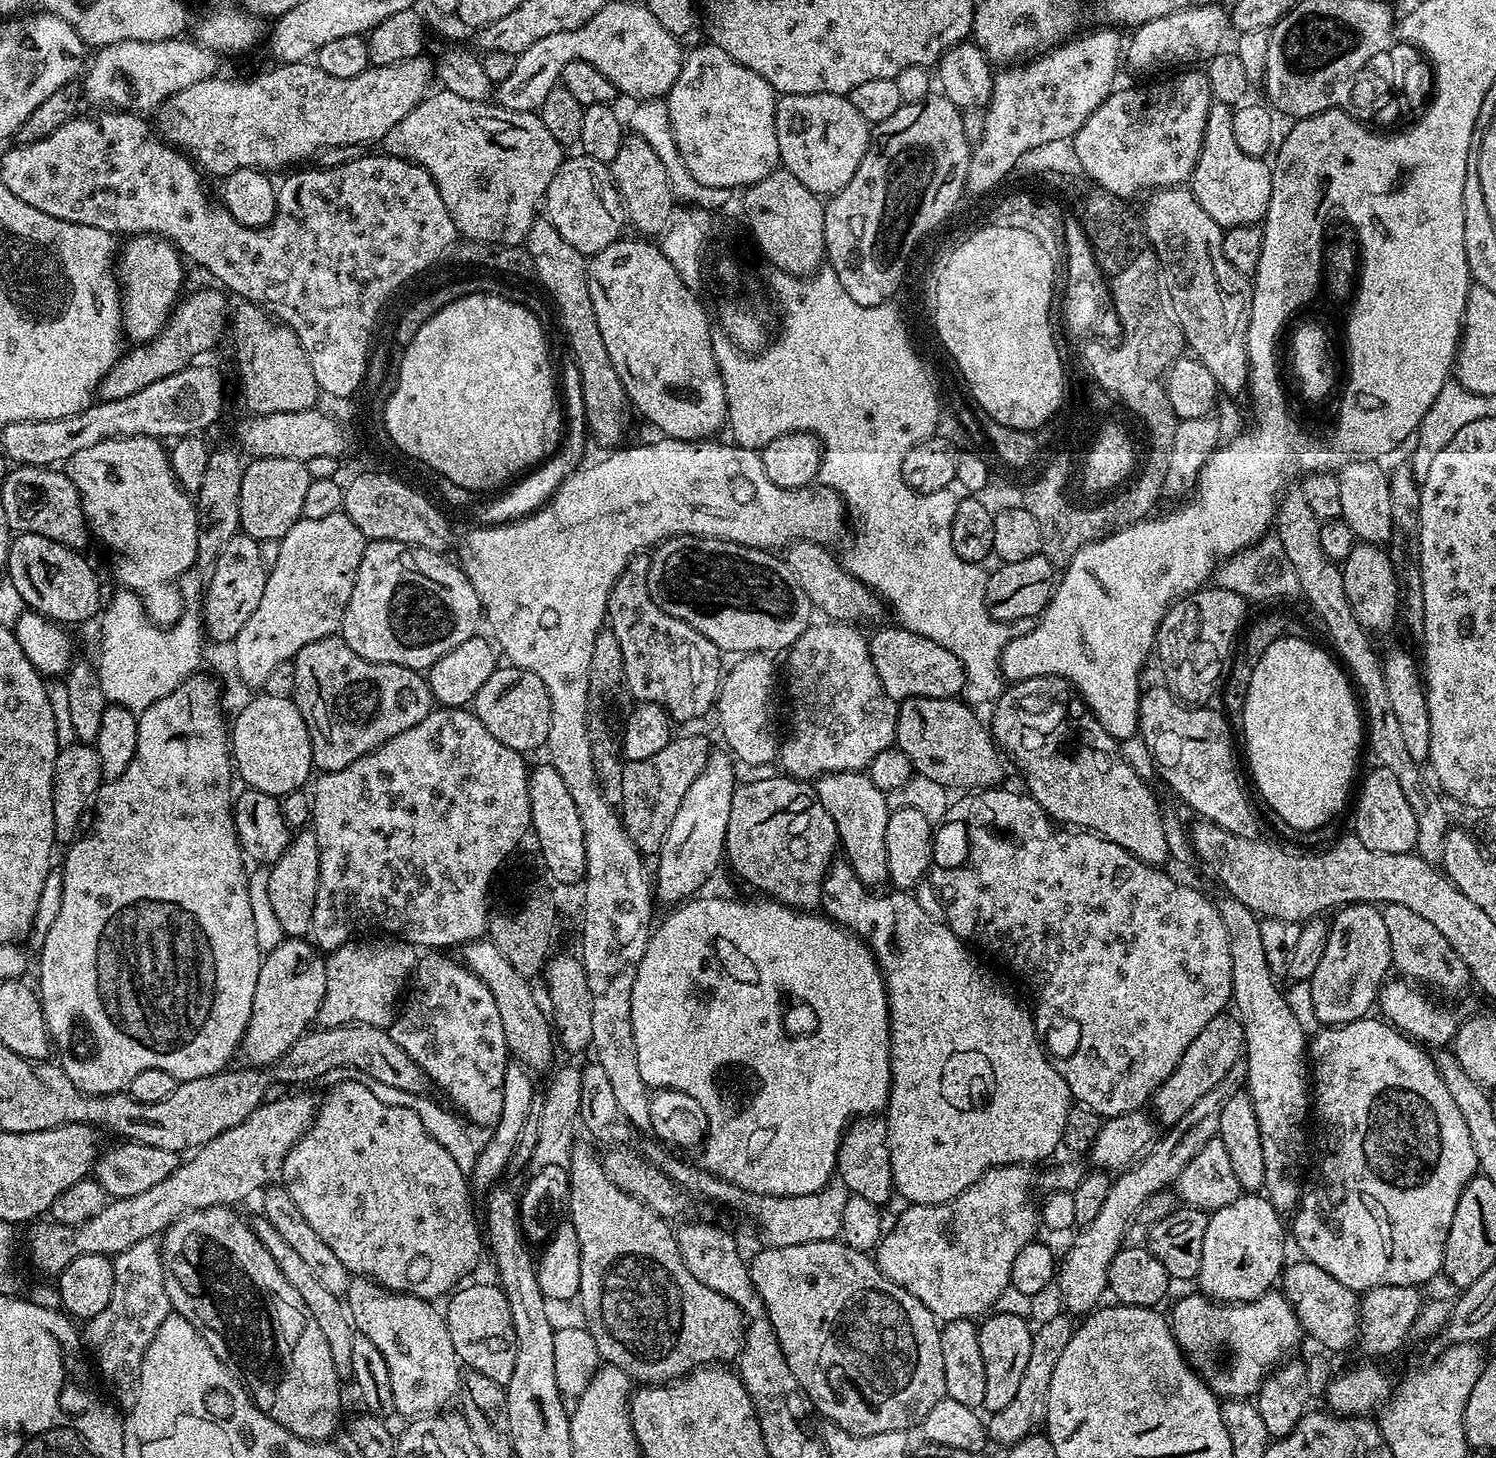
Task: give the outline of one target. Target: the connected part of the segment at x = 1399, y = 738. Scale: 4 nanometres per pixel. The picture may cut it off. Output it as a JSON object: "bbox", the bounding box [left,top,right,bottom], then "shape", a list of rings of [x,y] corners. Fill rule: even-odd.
{"bbox":[1274,486,1450,865],"shape":[[[1298,486],[1289,487],[1281,495],[1274,521],[1274,534],[1281,540],[1282,548],[1286,550],[1286,555],[1294,566],[1302,596],[1308,599],[1309,606],[1324,623],[1324,628],[1332,639],[1331,647],[1335,655],[1342,661],[1351,683],[1362,697],[1362,712],[1366,717],[1367,751],[1369,748],[1376,755],[1375,763],[1379,767],[1390,770],[1390,774],[1398,778],[1398,786],[1402,786],[1402,795],[1406,797],[1406,802],[1410,802],[1410,810],[1414,810],[1414,822],[1418,822],[1415,851],[1426,862],[1439,865],[1444,859],[1444,843],[1450,827],[1448,808],[1444,805],[1445,797],[1426,772],[1424,777],[1424,772],[1420,769],[1423,767],[1414,758],[1410,758],[1409,752],[1406,751],[1402,729],[1398,717],[1394,714],[1394,706],[1390,703],[1390,690],[1386,690],[1384,665],[1381,657],[1379,655],[1376,657],[1369,633],[1358,622],[1358,618],[1354,618],[1354,610],[1346,598],[1341,565],[1326,558],[1326,550],[1322,550],[1321,523],[1314,510],[1310,510],[1310,505],[1306,503],[1306,498]]]}

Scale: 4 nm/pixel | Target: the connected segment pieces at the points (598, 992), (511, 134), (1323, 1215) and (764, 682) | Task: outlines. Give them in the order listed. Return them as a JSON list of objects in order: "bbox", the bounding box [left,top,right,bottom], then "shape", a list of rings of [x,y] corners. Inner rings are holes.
[{"bbox":[458,438,846,1020],"shape":[[[660,438],[657,444],[640,444],[637,448],[621,446],[609,451],[605,460],[597,464],[585,463],[569,473],[556,489],[555,495],[531,515],[499,526],[477,526],[473,532],[466,533],[458,540],[458,567],[466,573],[468,581],[480,596],[483,619],[492,627],[499,651],[508,655],[507,663],[511,667],[538,674],[538,678],[542,678],[542,686],[546,686],[550,694],[547,759],[558,770],[558,774],[562,774],[562,782],[566,782],[566,790],[570,790],[570,798],[574,798],[574,806],[578,806],[578,818],[582,818],[582,834],[586,842],[586,870],[582,881],[582,959],[590,986],[590,998],[596,996],[596,1020],[632,1020],[630,1002],[634,978],[654,928],[654,892],[650,887],[649,873],[648,876],[644,873],[645,857],[629,838],[621,813],[600,789],[586,726],[590,650],[594,650],[596,635],[602,631],[605,623],[608,595],[614,582],[624,575],[624,568],[633,556],[672,536],[711,536],[747,548],[765,550],[783,549],[793,540],[809,540],[815,544],[833,546],[844,536],[846,505],[833,488],[774,486],[774,482],[770,482],[770,477],[766,475],[766,466],[762,466],[757,449],[742,448],[732,442],[716,442],[712,438]]]},{"bbox":[382,90,566,246],"shape":[[[436,90],[433,96],[432,93],[425,95],[424,99],[419,100],[416,107],[410,110],[410,114],[406,114],[406,118],[402,118],[402,122],[390,126],[390,130],[384,135],[382,147],[387,155],[410,160],[413,164],[422,166],[430,174],[430,178],[434,178],[434,182],[438,186],[438,194],[442,194],[442,202],[446,202],[446,210],[450,210],[450,218],[455,222],[456,231],[461,237],[480,240],[484,244],[510,244],[513,246],[523,245],[527,241],[528,231],[538,218],[538,209],[541,207],[544,195],[548,193],[550,182],[566,159],[565,149],[556,141],[554,134],[550,134],[550,130],[546,130],[546,126],[542,126],[536,112],[512,112],[510,109],[499,107],[492,102],[483,104],[470,102],[466,98],[458,98],[458,94],[450,94],[443,90]]]},{"bbox":[1290,1018,1478,1294],"shape":[[[1365,1018],[1355,1020],[1349,1024],[1338,1024],[1335,1026],[1321,1027],[1320,1031],[1315,1033],[1310,1040],[1310,1064],[1311,1079],[1314,1081],[1314,1116],[1320,1119],[1320,1128],[1324,1131],[1324,1140],[1328,1143],[1328,1149],[1324,1152],[1324,1157],[1320,1160],[1320,1181],[1316,1184],[1313,1192],[1305,1191],[1301,1195],[1300,1203],[1291,1217],[1292,1228],[1290,1224],[1290,1236],[1296,1239],[1296,1244],[1300,1247],[1299,1255],[1303,1259],[1314,1262],[1314,1266],[1322,1266],[1322,1270],[1326,1270],[1326,1274],[1334,1274],[1334,1278],[1338,1278],[1338,1282],[1342,1282],[1342,1286],[1351,1288],[1357,1294],[1363,1294],[1369,1288],[1377,1288],[1380,1284],[1386,1286],[1424,1286],[1428,1280],[1434,1278],[1442,1272],[1444,1267],[1444,1247],[1446,1246],[1446,1238],[1450,1234],[1450,1222],[1454,1222],[1454,1210],[1458,1210],[1458,1198],[1462,1194],[1462,1190],[1471,1182],[1473,1176],[1477,1175],[1478,1165],[1476,1163],[1476,1155],[1474,1154],[1474,1142],[1470,1142],[1470,1130],[1466,1130],[1466,1121],[1462,1119],[1462,1113],[1458,1111],[1458,1105],[1454,1102],[1454,1098],[1450,1098],[1450,1090],[1446,1090],[1446,1082],[1442,1082],[1442,1078],[1436,1073],[1436,1062],[1431,1055],[1427,1056],[1425,1049],[1421,1047],[1417,1041],[1407,1037],[1404,1033],[1399,1032],[1397,1028],[1385,1022],[1383,1019]]]},{"bbox":[715,654,778,764],"shape":[[[744,654],[723,677],[715,711],[720,711],[720,728],[728,742],[727,751],[744,764],[768,764],[777,759],[778,740],[768,729],[768,695],[772,692],[772,664],[767,655]]]}]

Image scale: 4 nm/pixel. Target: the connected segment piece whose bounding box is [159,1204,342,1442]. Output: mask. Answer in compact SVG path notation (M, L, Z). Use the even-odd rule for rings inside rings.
M222 1204L213 1208L199 1208L178 1217L162 1233L159 1246L160 1257L164 1263L166 1294L172 1303L172 1312L186 1318L194 1326L194 1330L198 1330L198 1334L202 1334L206 1346L231 1370L233 1377L247 1388L253 1404L260 1407L262 1414L266 1414L274 1422L278 1422L278 1426L290 1430L290 1434L294 1434L298 1438L313 1442L331 1441L335 1437L332 1435L335 1434L336 1427L339 1424L341 1427L342 1424L342 1418L340 1422L342 1381L340 1375L334 1370L334 1358L330 1358L330 1345L326 1343L326 1338L322 1335L322 1329L318 1326L318 1322L314 1322L314 1314L310 1314L310 1310L306 1310L306 1302L302 1302L302 1298L294 1291L294 1286L290 1286L290 1282L286 1282L282 1270L278 1270L278 1262L274 1262L274 1258L270 1258L270 1250L266 1250L266 1246L262 1246L262 1242L258 1242L251 1223L247 1219L244 1221L236 1213L236 1210Z

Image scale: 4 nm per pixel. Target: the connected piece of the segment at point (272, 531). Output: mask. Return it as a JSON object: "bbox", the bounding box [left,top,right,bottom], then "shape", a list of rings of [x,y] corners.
{"bbox":[240,457,312,542],"shape":[[[258,457],[243,465],[241,478],[240,527],[245,536],[261,542],[279,542],[302,517],[302,501],[312,476],[308,465],[290,458]]]}

